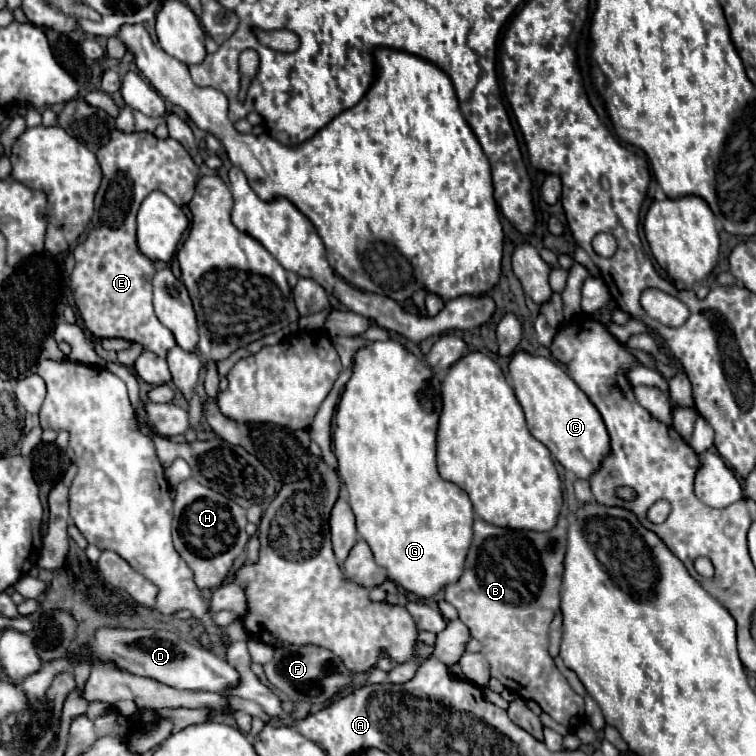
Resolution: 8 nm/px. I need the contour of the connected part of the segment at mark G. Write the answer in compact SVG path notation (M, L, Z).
M386 339L386 341L376 341L368 347L360 347L354 357L352 357L352 375L344 387L344 393L340 395L340 401L338 401L338 407L336 407L336 429L332 433L332 445L334 445L334 455L338 459L338 473L340 473L340 479L344 481L346 489L348 489L348 503L354 511L354 517L356 517L356 529L358 529L358 535L370 545L372 553L374 553L374 559L378 565L382 565L388 573L388 579L392 579L396 585L404 587L406 591L418 595L418 597L432 597L436 595L444 585L448 583L454 583L458 581L458 577L462 575L462 565L464 565L464 559L466 559L466 553L468 553L468 547L470 547L470 541L472 541L472 503L468 499L468 495L454 483L450 481L444 481L440 475L438 475L438 469L436 469L436 431L438 431L438 419L440 419L440 395L436 395L436 407L430 403L428 395L424 393L426 389L434 389L434 393L440 393L440 385L432 385L430 381L434 379L434 371L422 363L412 351L408 351L400 341L396 339Z

